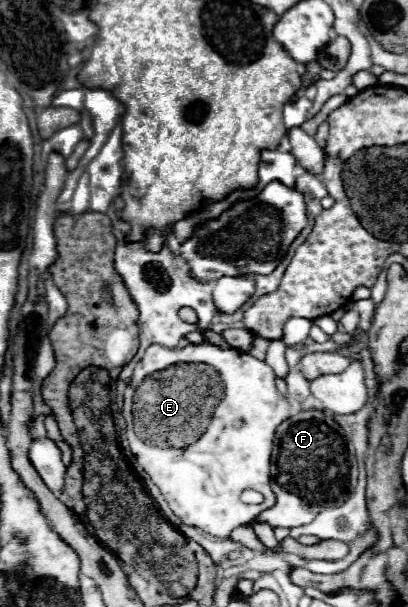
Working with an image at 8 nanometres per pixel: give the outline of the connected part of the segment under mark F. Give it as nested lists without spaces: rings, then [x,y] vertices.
[[[300,410],[278,426],[272,450],[272,490],[278,500],[274,508],[264,510],[256,518],[256,524],[252,524],[256,536],[266,548],[278,548],[272,528],[296,528],[308,524],[318,516],[318,512],[322,512],[322,508],[336,506],[344,500],[350,484],[346,442],[348,438],[334,416],[322,410]]]

